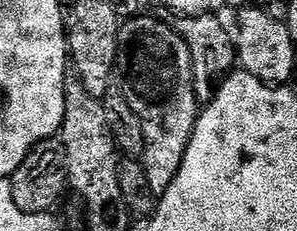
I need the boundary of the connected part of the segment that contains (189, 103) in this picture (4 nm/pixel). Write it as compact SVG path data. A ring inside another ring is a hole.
M130 16L122 24L121 34L117 37L117 56L122 66L129 65L123 93L136 102L135 108L143 123L145 174L151 183L151 191L160 195L171 187L175 175L179 175L183 155L199 116L199 102L187 43L170 22L168 25L157 17L143 16Z

